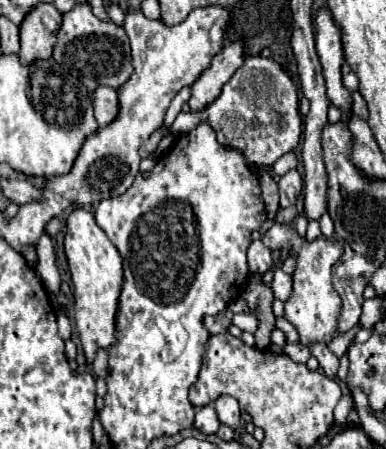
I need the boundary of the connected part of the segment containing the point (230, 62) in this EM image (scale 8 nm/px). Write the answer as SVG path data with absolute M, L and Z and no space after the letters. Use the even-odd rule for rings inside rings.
M240 43L224 45L222 51L214 55L210 67L192 85L192 97L188 101L190 111L202 111L204 107L208 107L208 103L212 103L220 95L224 83L234 75L234 71L242 63L244 63L242 45Z

